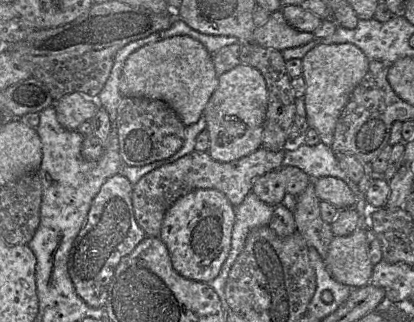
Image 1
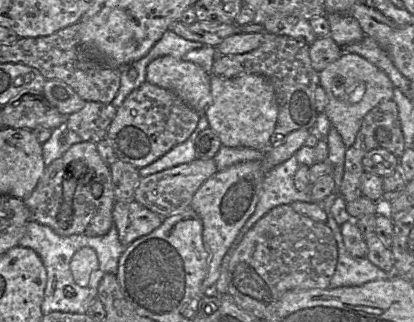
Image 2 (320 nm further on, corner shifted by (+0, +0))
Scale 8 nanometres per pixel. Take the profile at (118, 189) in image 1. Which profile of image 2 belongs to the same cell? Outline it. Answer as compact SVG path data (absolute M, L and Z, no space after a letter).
M135 200L115 202L112 217L119 241L125 247L157 229L164 219Z

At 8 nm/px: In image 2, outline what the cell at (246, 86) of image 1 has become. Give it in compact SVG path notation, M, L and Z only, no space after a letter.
M243 74L232 78L211 75L210 88L211 102L204 115L209 128L216 133L221 145L265 150L278 116L278 105L271 82L255 74Z

